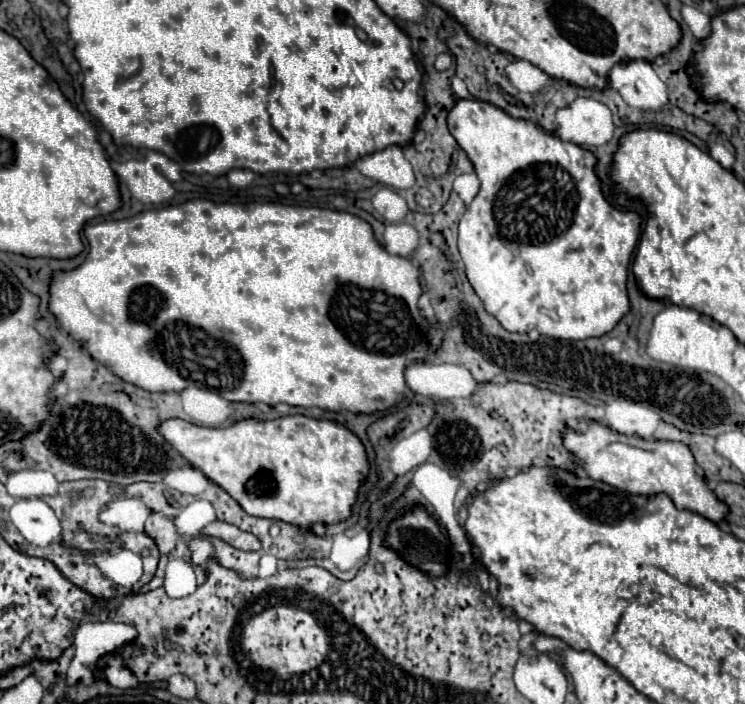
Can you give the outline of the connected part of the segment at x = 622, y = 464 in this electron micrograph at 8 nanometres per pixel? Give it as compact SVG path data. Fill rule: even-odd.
M586 421L584 431L568 429L562 435L562 443L566 451L582 463L582 469L596 481L604 481L612 487L636 495L666 493L676 503L676 507L700 513L714 523L720 523L728 513L724 503L720 503L716 495L706 487L706 481L696 471L696 461L684 443L656 439L642 441L630 435L616 433L598 421Z

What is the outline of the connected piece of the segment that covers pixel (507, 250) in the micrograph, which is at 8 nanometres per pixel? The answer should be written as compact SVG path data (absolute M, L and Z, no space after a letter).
M456 99L452 111L448 113L448 129L454 135L454 139L458 141L458 145L470 157L474 171L482 183L478 195L466 207L466 213L460 219L458 249L460 249L460 257L466 265L466 277L468 277L470 285L474 287L476 295L482 299L486 311L490 315L494 315L506 331L516 331L516 333L528 333L530 329L538 329L542 335L548 335L554 339L576 341L576 339L588 339L588 337L602 337L608 331L612 331L614 325L630 309L628 293L626 293L626 277L628 277L630 257L632 257L636 243L640 238L640 223L642 221L634 211L630 211L630 213L618 211L604 199L604 195L600 191L600 181L594 173L596 157L588 149L582 149L574 143L562 141L560 137L556 137L548 131L542 131L542 127L536 123L530 123L526 119L514 119L508 113L504 113L500 107L486 103L486 101L478 101L478 99Z

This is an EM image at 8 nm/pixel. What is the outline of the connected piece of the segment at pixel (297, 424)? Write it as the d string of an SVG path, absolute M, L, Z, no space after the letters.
M288 415L280 419L242 419L230 427L198 427L182 419L166 419L158 425L160 435L184 459L200 469L210 481L228 491L248 515L282 519L284 523L308 529L310 523L338 523L350 515L358 487L368 473L366 451L360 439L344 425L320 421L306 415Z

